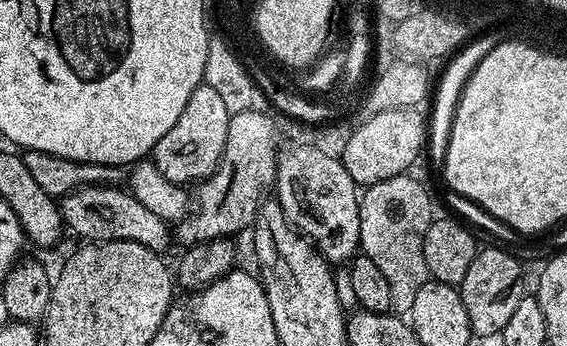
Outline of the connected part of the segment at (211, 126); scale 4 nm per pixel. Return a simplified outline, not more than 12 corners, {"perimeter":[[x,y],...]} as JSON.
{"perimeter":[[202,82],[156,141],[156,169],[194,185],[218,168],[230,114]]}

